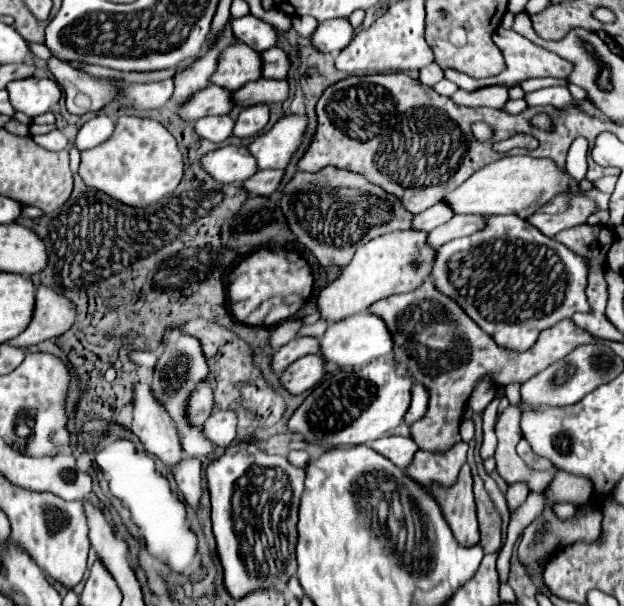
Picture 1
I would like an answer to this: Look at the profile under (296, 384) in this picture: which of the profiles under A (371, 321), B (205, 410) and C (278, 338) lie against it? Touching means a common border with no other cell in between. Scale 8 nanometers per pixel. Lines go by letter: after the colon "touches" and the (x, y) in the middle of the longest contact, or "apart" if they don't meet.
A: touches (323, 357)
B: apart
C: apart

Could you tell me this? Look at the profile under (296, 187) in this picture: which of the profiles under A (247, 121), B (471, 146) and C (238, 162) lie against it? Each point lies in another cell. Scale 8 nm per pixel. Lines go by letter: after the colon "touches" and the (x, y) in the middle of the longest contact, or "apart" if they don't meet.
A: apart
B: touches (365, 179)
C: apart

